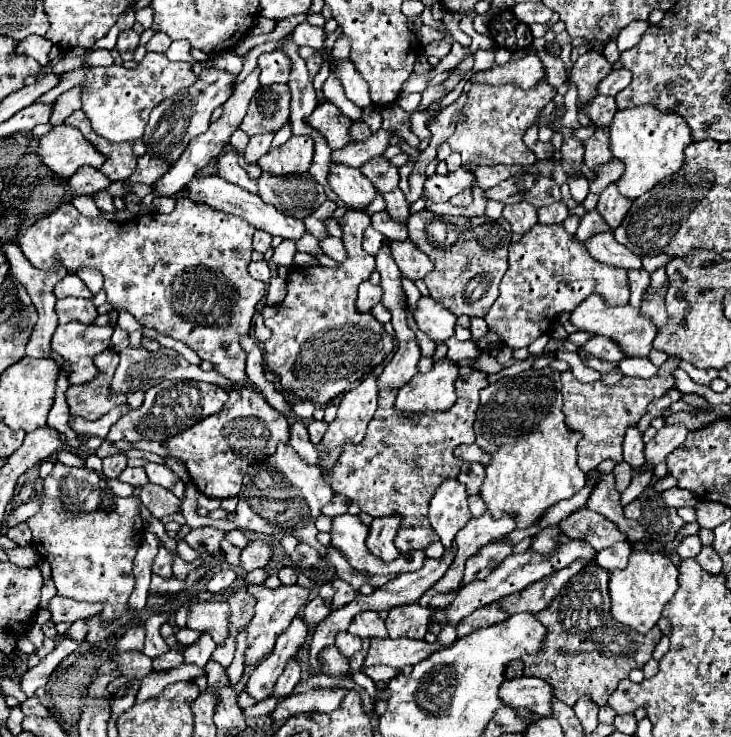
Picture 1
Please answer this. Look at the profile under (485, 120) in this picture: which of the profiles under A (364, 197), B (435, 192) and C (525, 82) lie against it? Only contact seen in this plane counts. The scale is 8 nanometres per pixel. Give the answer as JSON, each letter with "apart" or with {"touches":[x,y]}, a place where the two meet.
{"A":"apart","B":{"touches":[467,169]},"C":{"touches":[509,83]}}

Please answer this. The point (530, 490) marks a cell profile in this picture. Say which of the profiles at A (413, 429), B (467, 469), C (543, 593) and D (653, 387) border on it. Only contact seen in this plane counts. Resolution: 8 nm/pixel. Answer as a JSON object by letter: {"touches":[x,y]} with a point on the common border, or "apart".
{"A":{"touches":[476,412]},"B":{"touches":[483,480]},"C":"apart","D":{"touches":[571,427]}}

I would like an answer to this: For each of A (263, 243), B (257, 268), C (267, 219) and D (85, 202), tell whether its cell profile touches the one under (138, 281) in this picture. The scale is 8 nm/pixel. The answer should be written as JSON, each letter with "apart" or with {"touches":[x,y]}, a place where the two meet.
{"A":{"touches":[251,241]},"B":{"touches":[252,276]},"C":{"touches":[218,211]},"D":{"touches":[82,213]}}

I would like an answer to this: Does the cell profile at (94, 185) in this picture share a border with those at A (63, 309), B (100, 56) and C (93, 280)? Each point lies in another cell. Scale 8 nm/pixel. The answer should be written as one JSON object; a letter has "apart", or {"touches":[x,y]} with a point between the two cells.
{"A":"apart","B":"apart","C":"apart"}

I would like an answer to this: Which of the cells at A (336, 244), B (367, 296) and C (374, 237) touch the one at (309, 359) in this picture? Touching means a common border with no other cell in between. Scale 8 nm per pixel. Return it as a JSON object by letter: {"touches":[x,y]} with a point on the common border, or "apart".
{"A":{"touches":[344,249]},"B":{"touches":[357,297]},"C":{"touches":[361,243]}}

